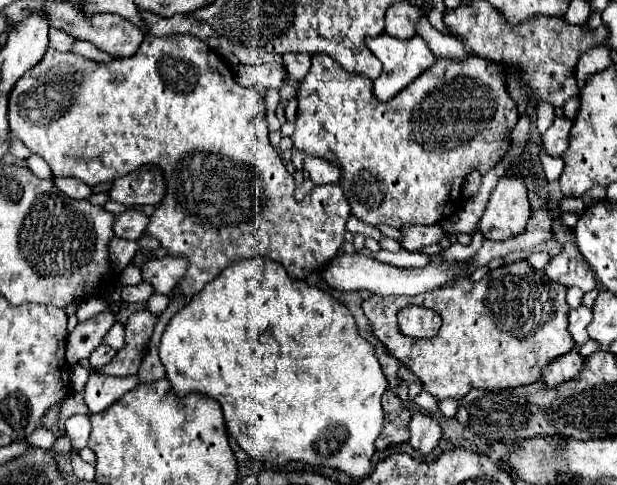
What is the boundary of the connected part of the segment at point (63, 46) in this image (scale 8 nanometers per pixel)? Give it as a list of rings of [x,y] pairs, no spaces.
[[[49,30],[49,46],[57,48],[57,50],[71,50],[73,44],[77,42],[77,38],[71,38],[67,34],[63,34],[63,30]]]

